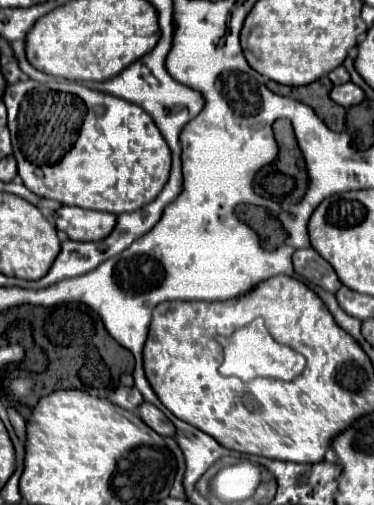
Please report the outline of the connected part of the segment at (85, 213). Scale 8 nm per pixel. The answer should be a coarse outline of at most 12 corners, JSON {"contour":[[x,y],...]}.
{"contour":[[61,207],[59,231],[73,241],[101,241],[117,225],[113,213]]}

